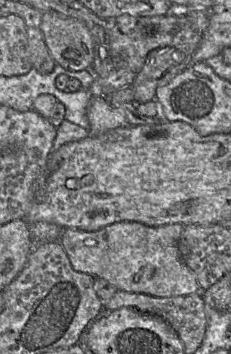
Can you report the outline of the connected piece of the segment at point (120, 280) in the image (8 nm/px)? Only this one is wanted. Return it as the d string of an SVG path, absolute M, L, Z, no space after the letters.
M121 221L92 232L64 228L60 243L78 272L104 279L117 290L173 297L201 292L196 276L179 251L183 229L181 224L151 227L135 221Z

